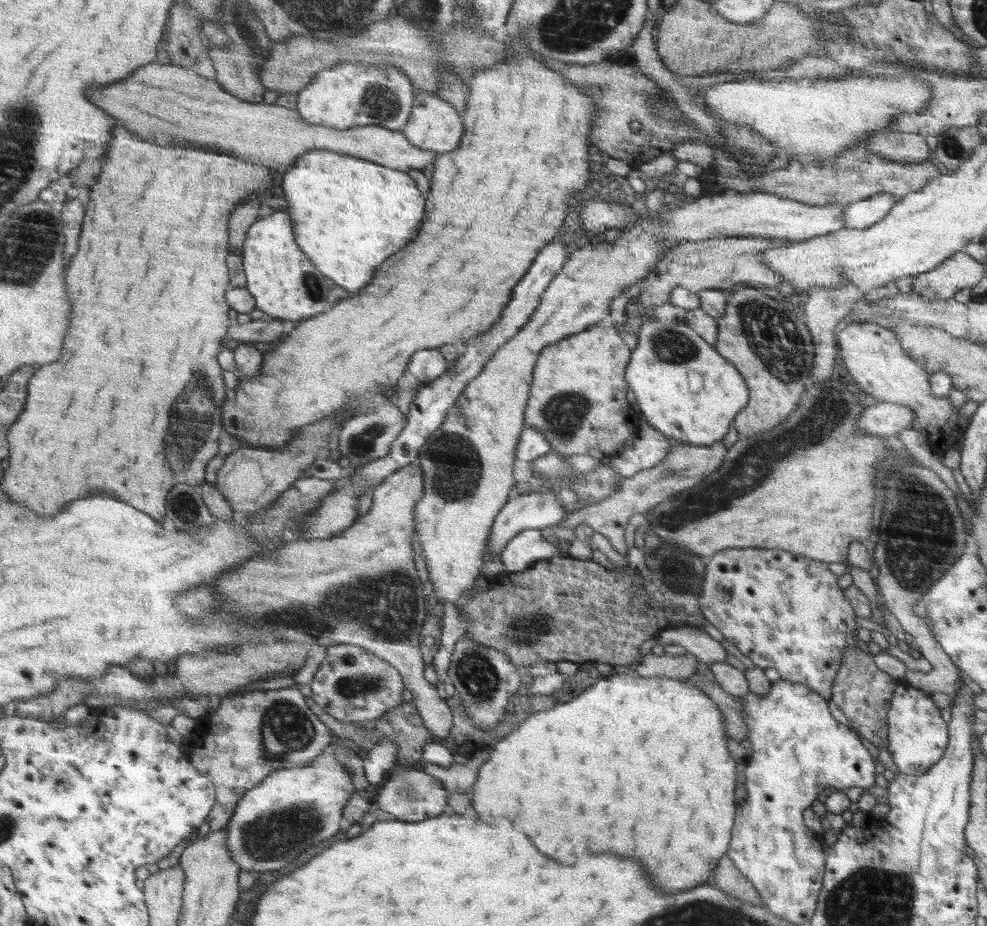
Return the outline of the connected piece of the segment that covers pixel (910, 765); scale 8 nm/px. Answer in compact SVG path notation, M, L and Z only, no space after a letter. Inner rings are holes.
M904 679L897 681L891 696L890 708L887 710L887 725L887 750L892 755L892 762L896 764L897 769L905 775L920 776L926 773L943 758L951 742L948 718L944 718L940 702L932 698L932 693L917 689Z

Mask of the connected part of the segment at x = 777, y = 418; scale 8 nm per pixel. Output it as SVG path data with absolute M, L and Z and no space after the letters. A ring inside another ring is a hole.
M738 286L727 299L724 314L717 320L716 348L728 362L736 362L736 370L740 370L740 374L748 378L748 386L752 386L748 406L741 410L740 418L736 418L739 438L761 434L787 420L789 414L795 412L798 398L804 392L804 382L812 370L815 348L810 332L794 312L770 296L775 293L761 287Z

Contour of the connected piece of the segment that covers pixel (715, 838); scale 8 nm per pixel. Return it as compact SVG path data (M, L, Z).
M610 674L589 681L587 689L568 702L557 703L545 711L532 713L527 716L512 732L499 740L490 751L489 759L480 766L476 782L471 789L471 805L482 820L488 820L488 816L504 816L510 822L516 822L526 834L530 834L532 842L540 846L542 854L548 854L552 860L574 864L580 854L586 850L590 854L622 854L628 858L638 858L642 852L642 866L648 872L650 880L662 890L662 892L681 892L706 883L708 876L720 858L730 848L731 833L735 826L734 790L736 790L736 760L730 758L726 748L726 736L724 736L723 720L725 716L713 699L691 684L686 684L680 679L670 679L664 676L641 677L637 674L620 675Z

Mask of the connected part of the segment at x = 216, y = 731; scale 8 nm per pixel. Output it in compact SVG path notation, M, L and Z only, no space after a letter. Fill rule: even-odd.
M291 687L250 691L235 698L224 698L216 712L203 713L195 719L195 722L194 732L188 739L193 747L189 760L199 772L205 772L208 778L215 782L217 803L211 816L207 818L207 823L214 832L229 826L239 802L243 800L248 790L259 785L276 771L308 765L322 754L322 750L335 738L323 722L316 718L316 714L310 712L310 708L304 702L304 696L298 689Z

